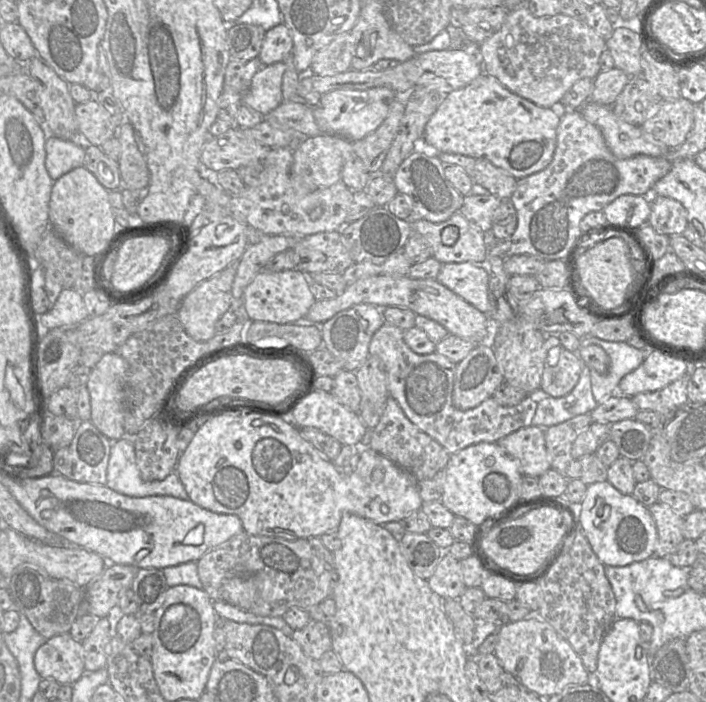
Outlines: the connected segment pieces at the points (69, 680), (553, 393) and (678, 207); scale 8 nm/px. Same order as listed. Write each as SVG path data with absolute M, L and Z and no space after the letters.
M69 632L56 635L38 648L34 666L41 679L73 685L86 672L82 643L74 640Z
M545 335L540 388L551 397L563 397L576 386L583 361L568 351L557 335Z
M650 193L649 195L640 195L640 196L648 196L649 203L651 205L651 213L648 218L647 223L650 224L657 232L661 234L665 234L668 236L671 235L682 235L684 230L688 225L687 221L687 211L685 207L675 199L653 195Z

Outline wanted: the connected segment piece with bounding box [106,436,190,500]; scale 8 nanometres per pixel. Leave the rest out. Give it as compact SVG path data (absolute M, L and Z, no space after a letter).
M128 436L112 441L106 486L130 497L172 496L190 500L175 471L163 480L144 481L141 478L133 438Z

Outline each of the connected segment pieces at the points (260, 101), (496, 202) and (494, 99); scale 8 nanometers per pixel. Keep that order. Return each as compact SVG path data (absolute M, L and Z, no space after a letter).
M285 61L262 66L252 78L249 89L243 94L243 104L268 114L283 101L282 80L286 70Z
M490 195L464 196L463 204L459 210L470 223L476 225L481 231L489 234L492 227L492 217L500 205L501 199Z
M484 72L463 88L443 95L443 100L427 122L422 141L435 153L455 153L475 160L488 160L507 171L516 180L545 169L552 161L557 141L557 128L561 119L558 109L543 108L522 98L495 77Z

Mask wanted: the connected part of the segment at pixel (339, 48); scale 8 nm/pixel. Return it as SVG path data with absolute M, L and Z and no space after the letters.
M351 32L337 35L326 47L312 58L310 73L329 76L351 69L353 37Z

